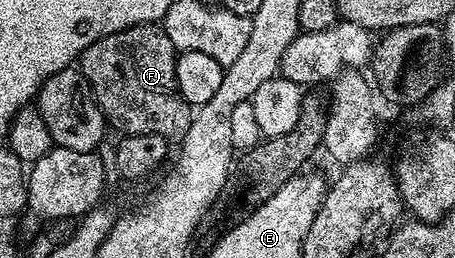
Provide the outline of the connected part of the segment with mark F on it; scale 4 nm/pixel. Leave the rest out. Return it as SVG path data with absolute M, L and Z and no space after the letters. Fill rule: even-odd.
M137 24L134 28L125 28L122 32L109 32L103 38L87 46L79 57L79 72L93 87L92 99L110 129L118 128L118 133L134 136L135 134L159 134L170 142L180 141L189 123L193 120L191 106L181 96L175 78L175 66L179 53L173 47L171 38L153 24Z

